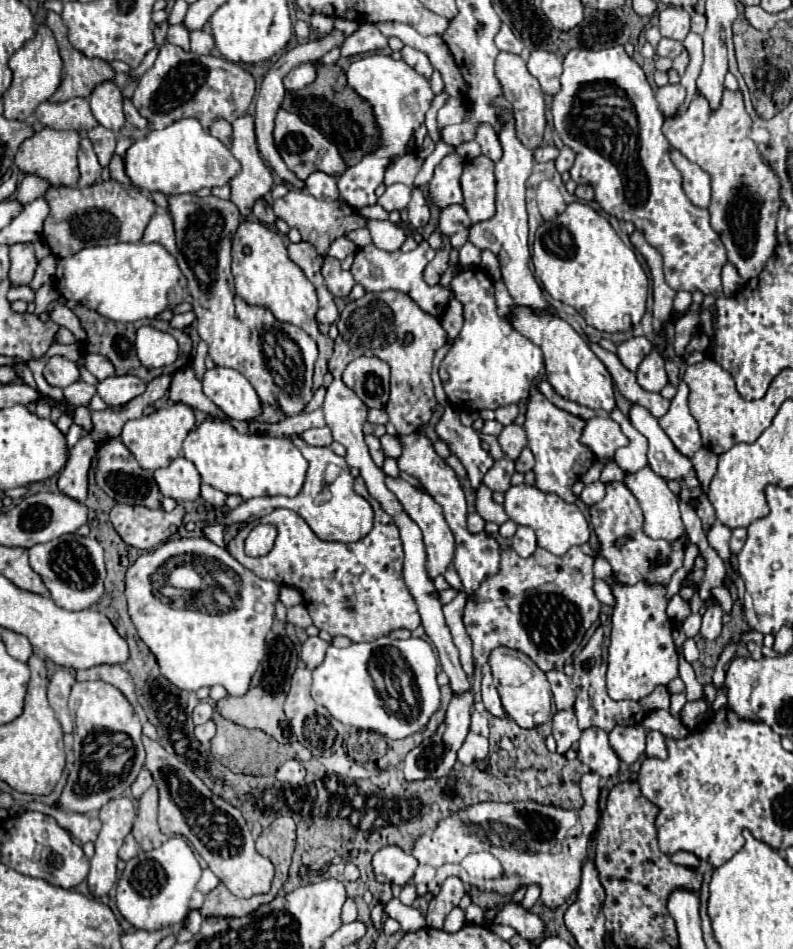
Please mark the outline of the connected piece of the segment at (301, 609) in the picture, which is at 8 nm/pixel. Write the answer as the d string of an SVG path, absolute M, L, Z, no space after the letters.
M298 604L298 606L288 608L288 622L294 626L300 626L300 628L308 628L312 624L312 618L310 618L306 606Z

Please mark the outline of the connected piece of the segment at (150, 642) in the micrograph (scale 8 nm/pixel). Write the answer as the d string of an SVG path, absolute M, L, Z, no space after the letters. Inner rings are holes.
M189 537L164 542L162 546L158 546L152 552L142 554L126 572L126 598L128 598L128 612L130 618L138 630L138 636L142 638L142 642L150 648L150 652L156 656L156 662L160 666L160 672L164 678L168 678L176 688L186 690L186 692L196 692L202 686L214 686L214 684L222 684L230 696L242 696L248 690L250 678L254 676L260 660L266 654L266 634L272 628L274 622L274 606L278 602L278 584L272 580L262 580L258 578L254 572L250 572L248 568L244 568L240 562L236 562L230 552L226 548L221 548L204 537ZM180 554L200 555L207 558L215 558L222 565L232 568L235 574L240 576L240 600L236 604L234 610L230 610L228 614L204 614L200 610L173 607L172 605L162 604L160 599L153 594L151 576L152 572L156 572L160 566L164 566L164 562L172 556L180 556Z

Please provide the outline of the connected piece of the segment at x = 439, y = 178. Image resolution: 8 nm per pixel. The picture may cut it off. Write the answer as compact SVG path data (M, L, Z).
M458 152L448 154L436 168L434 178L430 182L430 202L442 210L450 204L462 204L462 190L460 190L460 176L462 176L464 158Z

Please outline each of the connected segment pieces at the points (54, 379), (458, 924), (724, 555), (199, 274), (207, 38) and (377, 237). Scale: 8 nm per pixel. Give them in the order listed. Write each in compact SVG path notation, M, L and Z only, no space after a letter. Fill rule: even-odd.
M52 356L44 368L44 378L50 386L66 388L80 380L80 372L76 362L66 360L64 356Z
M454 908L454 910L446 916L446 922L444 922L444 932L458 932L464 924L466 924L466 920L464 920L464 910Z
M714 522L714 526L710 528L708 532L708 542L712 544L712 548L718 552L718 556L726 562L726 568L728 568L728 574L732 572L730 564L728 564L728 556L730 556L730 548L728 548L728 542L730 542L730 528L728 526L722 526L720 522Z
M196 194L168 196L168 212L174 220L176 244L178 244L178 266L188 280L188 292L192 296L192 306L198 322L198 334L208 344L208 354L216 366L228 366L238 370L248 378L248 382L258 392L264 404L278 406L286 416L296 416L312 398L312 370L318 356L316 342L298 326L280 324L270 310L246 304L234 292L234 278L230 272L230 242L240 224L240 212L230 200L216 196L200 198Z
M204 30L190 32L190 42L192 42L194 54L210 54L212 48L214 48L214 38Z
M366 218L366 228L370 230L372 234L372 240L378 248L382 250L398 250L406 238L406 228L398 228L396 224L392 222L380 222L380 220L370 220Z

